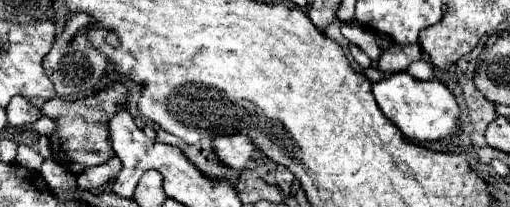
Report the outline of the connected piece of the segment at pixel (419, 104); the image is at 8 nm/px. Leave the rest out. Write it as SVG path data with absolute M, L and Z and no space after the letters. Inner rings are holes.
M393 73L373 83L373 95L379 109L389 121L393 121L407 139L413 141L437 141L453 137L459 129L459 105L453 93L437 79L419 81L409 73Z

